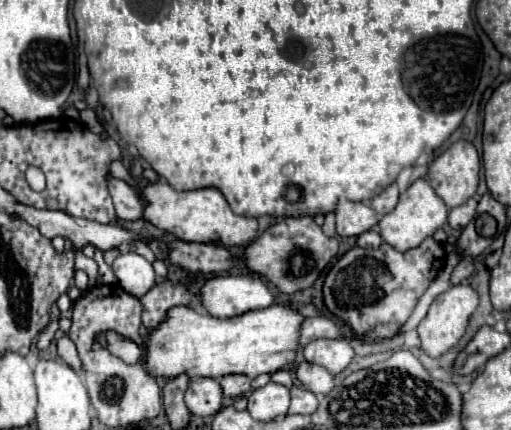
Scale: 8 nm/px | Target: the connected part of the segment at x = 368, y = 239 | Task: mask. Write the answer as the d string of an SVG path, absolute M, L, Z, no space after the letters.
M368 230L368 232L362 232L360 236L356 236L356 244L362 248L378 248L382 244L382 238L376 230Z

